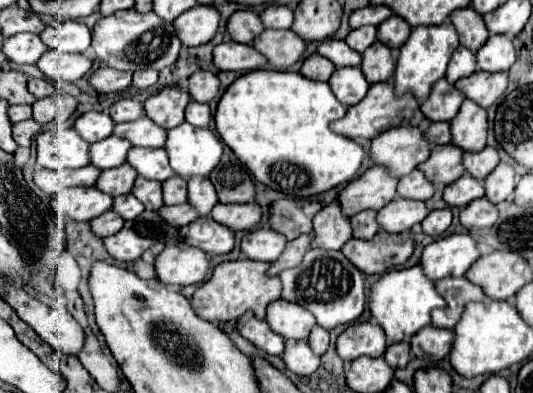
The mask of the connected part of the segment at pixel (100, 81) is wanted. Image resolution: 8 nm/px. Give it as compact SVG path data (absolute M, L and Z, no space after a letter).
M99 67L91 77L89 83L93 85L93 89L97 93L115 93L115 91L123 91L129 87L131 83L131 75L129 71L117 71L113 67Z

